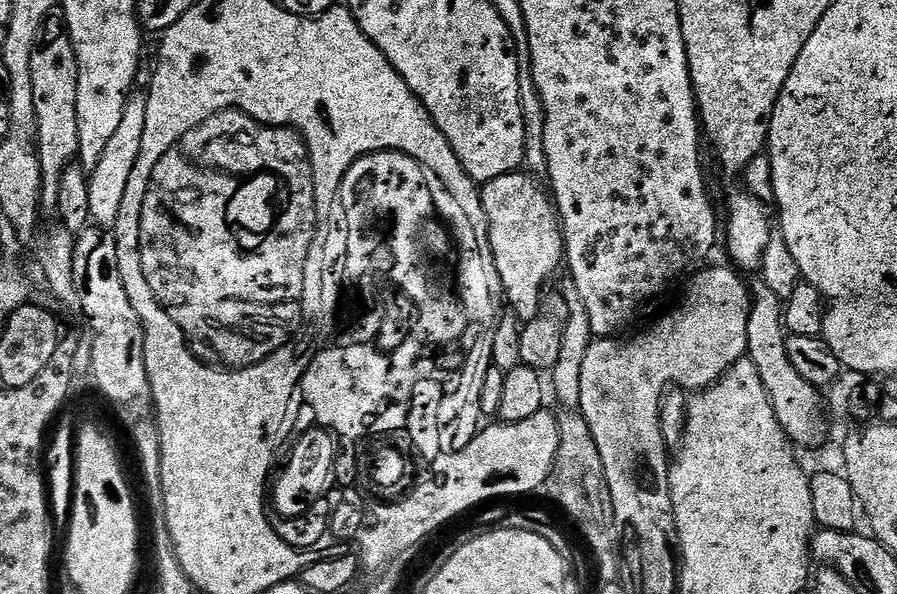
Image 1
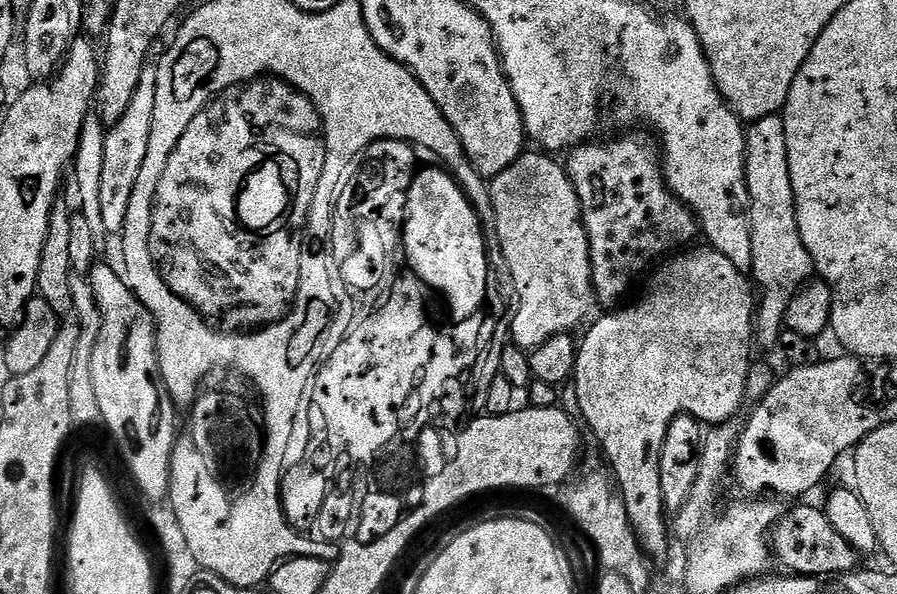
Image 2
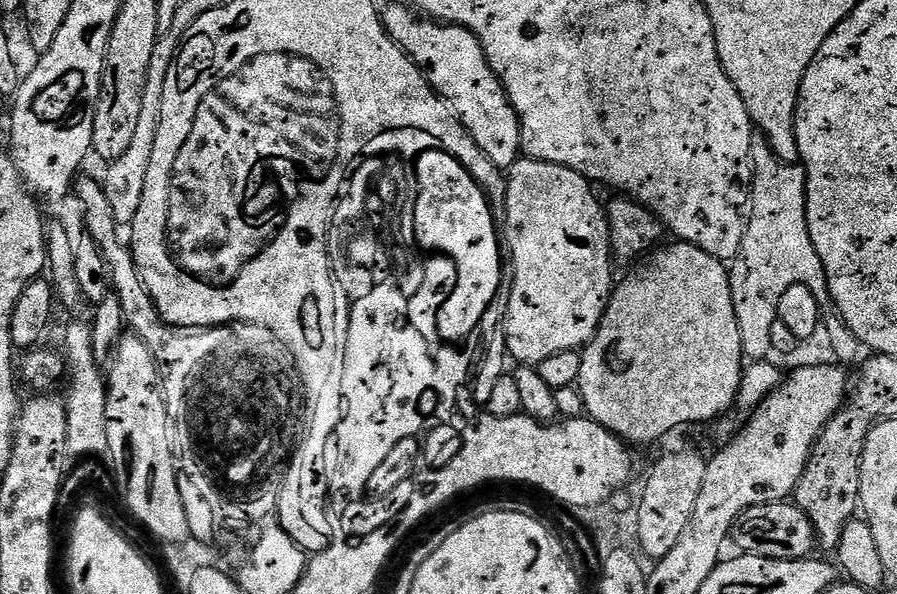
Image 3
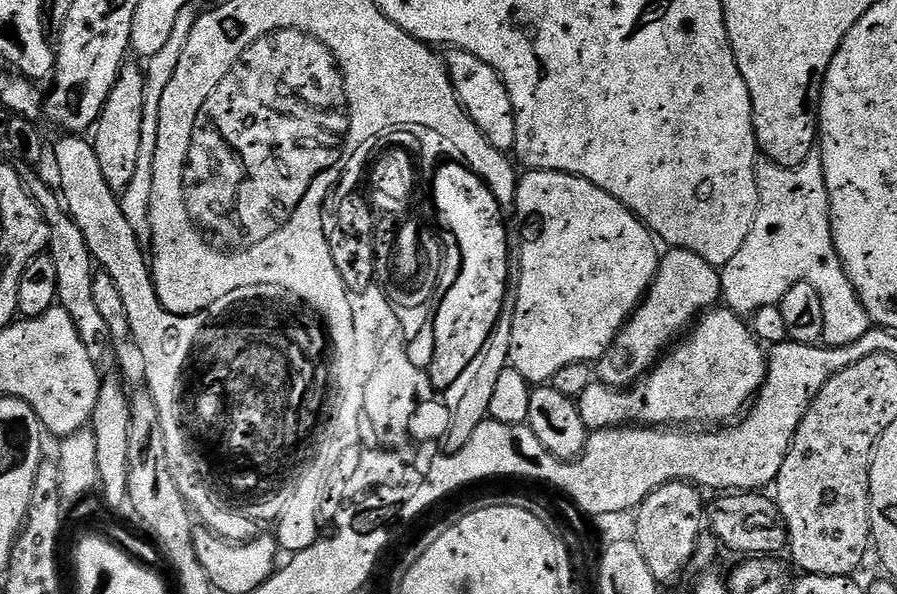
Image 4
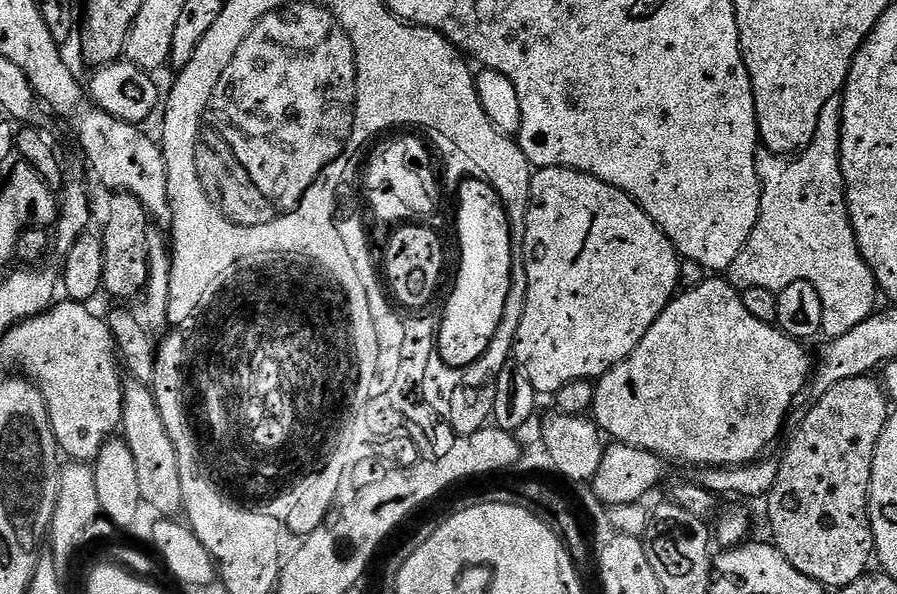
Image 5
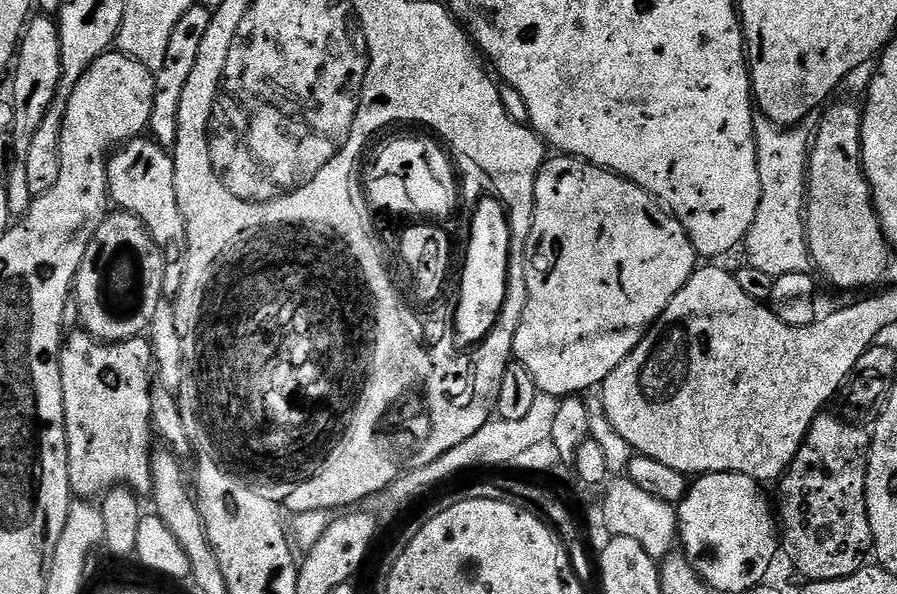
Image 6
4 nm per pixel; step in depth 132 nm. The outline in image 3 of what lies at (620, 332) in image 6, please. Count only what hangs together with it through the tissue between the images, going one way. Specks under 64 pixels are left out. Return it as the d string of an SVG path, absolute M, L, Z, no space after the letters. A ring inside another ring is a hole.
M521 158L514 162L514 166L507 168L506 179L508 185L506 186L506 210L502 217L502 240L506 245L507 255L508 252L512 255L512 273L510 273L512 289L502 327L508 347L508 356L511 359L516 359L517 365L535 366L546 362L546 358L550 358L554 354L562 354L562 350L583 349L584 345L589 344L594 338L594 334L604 317L604 312L608 309L608 300L612 296L614 287L614 279L612 280L612 264L614 265L612 232L608 228L608 213L605 205L603 203L600 205L600 200L596 197L597 189L592 181L586 179L582 174L554 162Z

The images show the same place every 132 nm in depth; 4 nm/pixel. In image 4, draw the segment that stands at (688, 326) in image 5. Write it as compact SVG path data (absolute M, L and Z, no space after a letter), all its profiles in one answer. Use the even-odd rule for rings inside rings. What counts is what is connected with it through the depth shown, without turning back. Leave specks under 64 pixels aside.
M713 306L693 323L679 343L661 355L654 368L631 387L594 382L582 390L578 405L589 433L621 426L724 426L735 421L751 405L760 393L767 373L765 345L756 339L751 327L727 306Z

